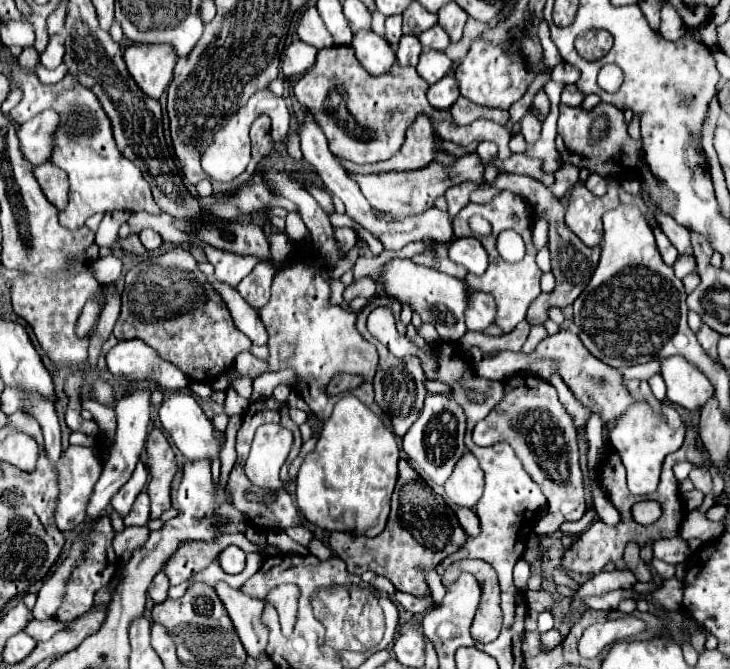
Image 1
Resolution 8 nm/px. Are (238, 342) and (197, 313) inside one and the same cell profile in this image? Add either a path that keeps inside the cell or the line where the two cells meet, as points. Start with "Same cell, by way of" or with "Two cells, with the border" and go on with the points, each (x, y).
Same cell, by way of (214, 341), (208, 337), (202, 332)

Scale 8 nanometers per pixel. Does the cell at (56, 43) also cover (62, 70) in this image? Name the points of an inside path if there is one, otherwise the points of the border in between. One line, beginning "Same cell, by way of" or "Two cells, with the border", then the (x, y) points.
Two cells, with the border (39, 63), (45, 66), (46, 68), (51, 69), (57, 68), (58, 66), (60, 66), (60, 64), (63, 63)

